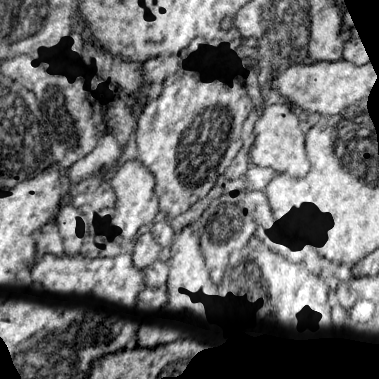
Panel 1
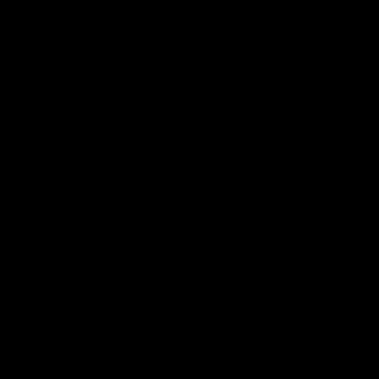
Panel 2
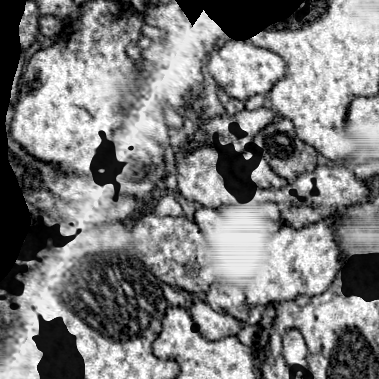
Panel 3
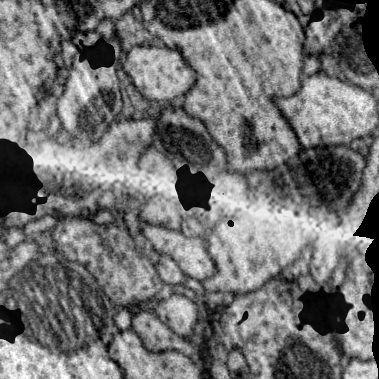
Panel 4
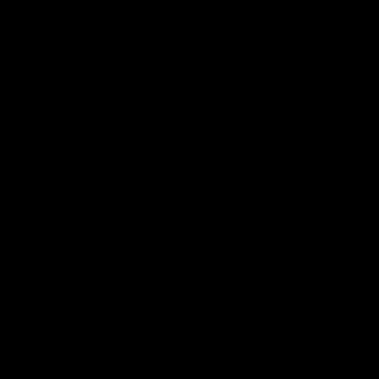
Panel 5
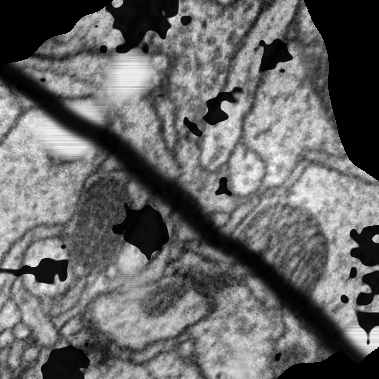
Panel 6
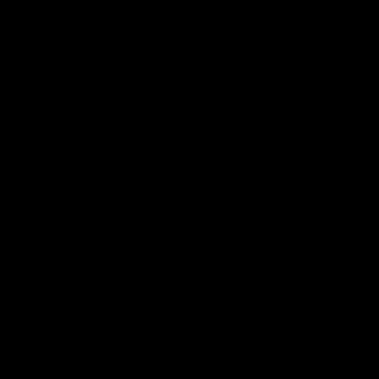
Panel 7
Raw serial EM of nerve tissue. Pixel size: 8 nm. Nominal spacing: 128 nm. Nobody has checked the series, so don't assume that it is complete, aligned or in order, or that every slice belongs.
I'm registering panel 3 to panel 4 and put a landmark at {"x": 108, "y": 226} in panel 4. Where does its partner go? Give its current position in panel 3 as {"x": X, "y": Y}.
{"x": 173, "y": 217}

